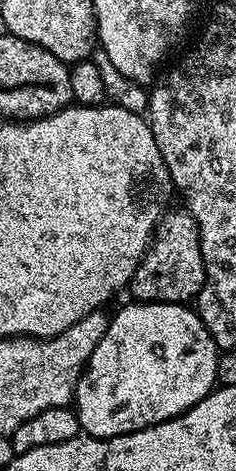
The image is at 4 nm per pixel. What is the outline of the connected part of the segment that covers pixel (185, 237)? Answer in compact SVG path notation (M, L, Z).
M186 209L168 210L159 218L151 246L133 273L129 284L130 298L141 303L187 305L198 296L206 279L197 221Z

